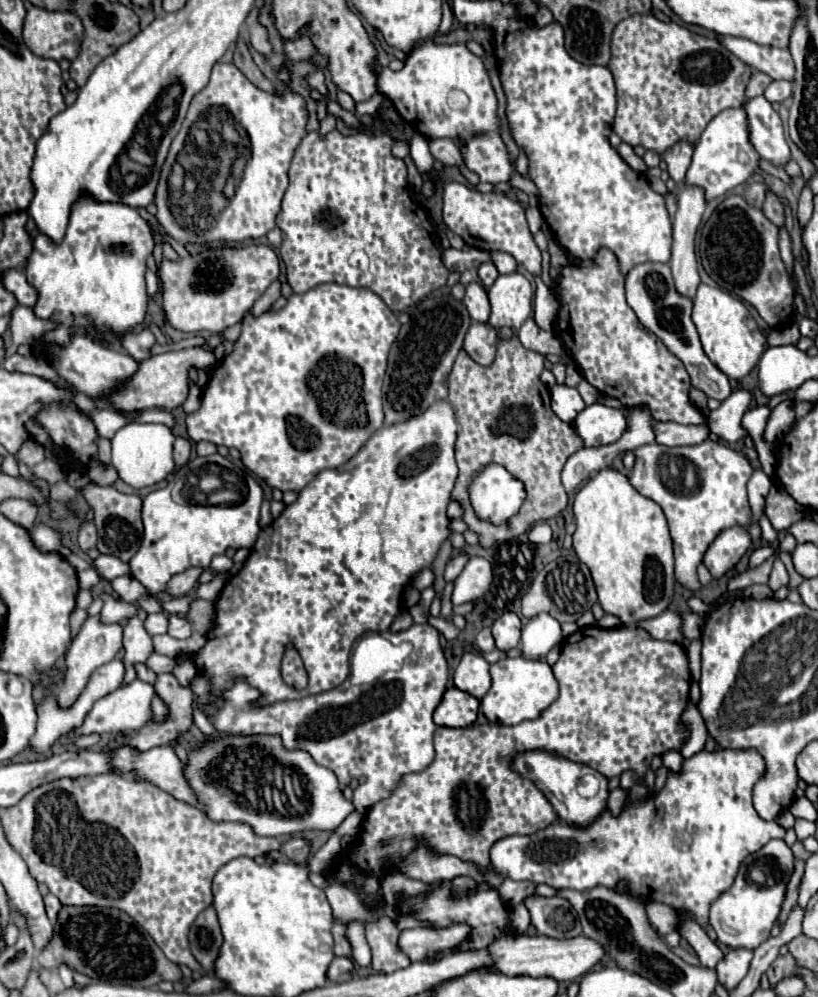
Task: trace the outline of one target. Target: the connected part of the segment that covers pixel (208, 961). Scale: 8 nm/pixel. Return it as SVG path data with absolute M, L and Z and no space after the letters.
M213 906L205 908L191 926L189 932L189 948L195 960L203 966L203 970L213 972L213 962L221 950L221 926L217 922L217 912Z

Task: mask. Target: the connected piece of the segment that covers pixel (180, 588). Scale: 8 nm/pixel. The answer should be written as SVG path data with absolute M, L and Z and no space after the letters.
M189 568L181 574L177 574L169 584L167 584L167 592L171 596L185 596L189 594L197 584L199 584L199 576L201 576L203 568Z

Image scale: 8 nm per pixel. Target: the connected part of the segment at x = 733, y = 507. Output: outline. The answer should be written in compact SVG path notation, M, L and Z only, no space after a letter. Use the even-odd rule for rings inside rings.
M705 440L697 446L661 446L661 444L645 444L635 450L637 462L635 468L629 476L631 484L643 494L655 500L669 522L671 538L673 538L673 552L675 552L675 580L691 590L697 592L701 588L701 582L697 578L697 566L703 562L703 556L709 548L709 544L719 536L719 532L733 528L733 526L743 526L749 530L753 542L761 538L761 528L759 522L751 520L751 506L747 500L747 480L751 478L753 470L747 462L745 456L729 448L727 444L719 444L713 440ZM661 454L675 454L689 458L697 470L699 470L699 490L691 492L689 496L675 496L665 490L665 486L659 480L659 458Z

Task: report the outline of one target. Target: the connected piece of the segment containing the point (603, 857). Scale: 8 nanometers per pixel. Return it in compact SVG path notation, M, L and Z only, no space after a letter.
M715 748L713 752L709 750L701 750L697 754L693 754L693 758L685 758L683 764L681 764L681 770L679 772L671 772L667 774L667 782L665 786L647 796L645 800L641 802L631 802L627 806L623 806L623 810L619 812L619 816L613 816L607 808L587 826L571 826L567 824L565 820L557 818L551 826L547 826L545 830L539 830L535 834L529 834L529 836L507 836L499 842L493 844L491 848L491 862L493 866L497 866L497 870L501 870L501 874L505 874L505 878L511 878L511 880L529 880L529 882L535 882L535 884L547 884L547 886L553 886L557 890L561 888L571 888L571 890L591 890L595 886L607 886L607 888L617 888L619 882L625 882L625 892L643 900L643 902L661 902L661 904L667 904L671 906L679 920L689 916L693 918L701 928L707 928L709 924L709 906L725 892L729 890L729 886L733 884L735 876L737 876L737 870L739 870L739 864L743 862L745 856L757 852L759 848L763 848L771 838L783 838L785 836L785 828L779 826L775 820L767 822L763 820L757 810L753 808L753 786L757 784L757 780L761 780L761 776L765 774L765 760L761 758L761 754L757 754L757 750L729 750L729 748Z

